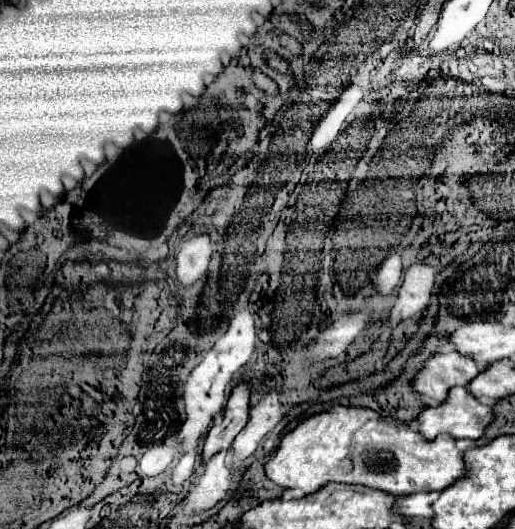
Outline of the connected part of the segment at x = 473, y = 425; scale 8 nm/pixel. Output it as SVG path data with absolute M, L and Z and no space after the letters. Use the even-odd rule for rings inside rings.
M466 387L452 389L452 401L438 407L428 407L420 417L420 433L432 441L442 433L458 439L480 439L486 427L496 419L492 407L482 405Z

